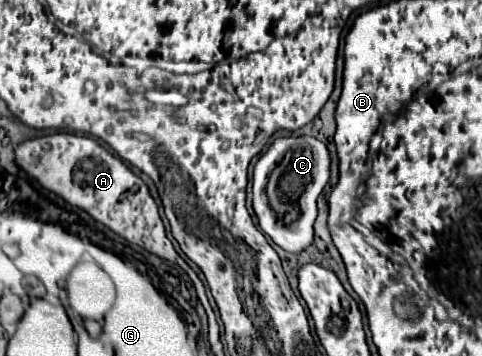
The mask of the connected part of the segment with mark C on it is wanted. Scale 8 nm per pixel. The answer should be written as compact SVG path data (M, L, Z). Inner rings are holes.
M311 136L274 140L268 152L264 152L254 166L252 208L258 226L286 252L300 254L314 238L312 224L316 220L316 198L328 182L328 166L327 147Z

